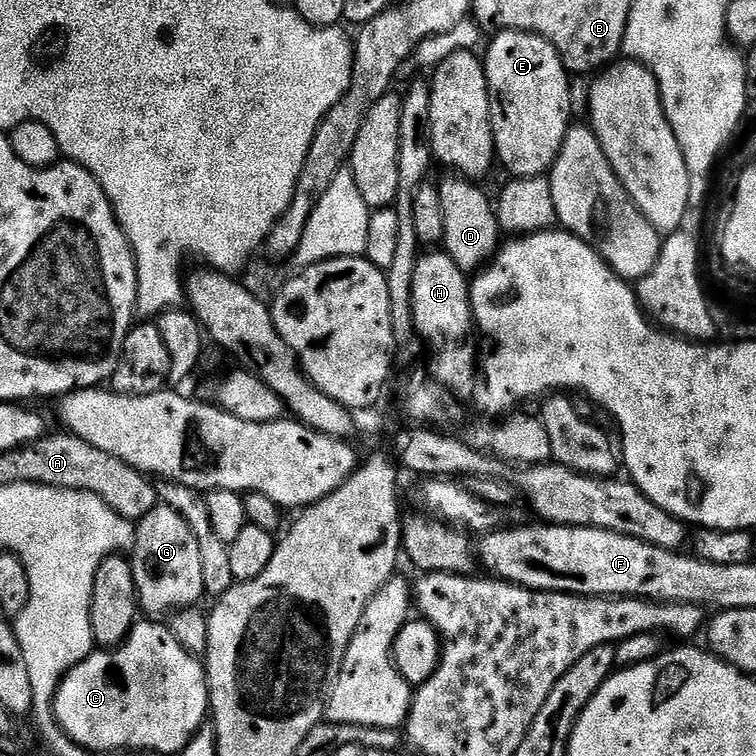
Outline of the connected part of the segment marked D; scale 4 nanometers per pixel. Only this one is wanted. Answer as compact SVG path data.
M448 174L438 187L442 198L442 218L444 219L443 251L454 258L457 266L465 274L483 269L496 255L502 244L502 231L496 216L493 201L488 201L479 183L456 174Z

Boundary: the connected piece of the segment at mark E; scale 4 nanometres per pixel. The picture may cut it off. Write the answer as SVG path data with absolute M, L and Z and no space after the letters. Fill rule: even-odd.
M498 32L491 37L492 40L488 44L488 53L483 53L482 59L484 69L486 70L486 82L488 83L488 93L490 94L490 114L492 115L492 133L494 134L494 142L496 143L496 160L504 163L504 168L513 177L543 177L545 174L551 173L552 164L558 158L558 154L562 150L562 142L566 138L568 129L573 123L572 117L572 88L568 85L570 73L564 67L562 58L558 54L558 50L550 42L546 42L546 38L542 38L533 32Z

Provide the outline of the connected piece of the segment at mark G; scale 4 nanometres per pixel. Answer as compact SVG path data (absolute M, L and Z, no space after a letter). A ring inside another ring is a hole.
M157 503L146 518L136 524L136 540L130 549L136 583L136 598L141 613L164 618L185 608L194 608L205 599L202 586L202 557L198 542L178 510ZM165 615L165 616L164 616Z

